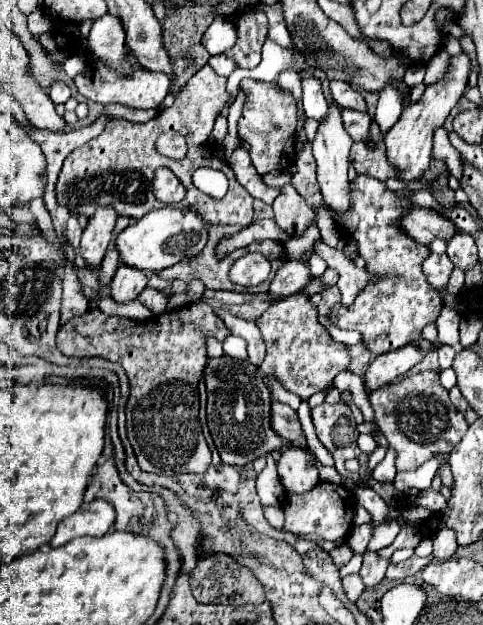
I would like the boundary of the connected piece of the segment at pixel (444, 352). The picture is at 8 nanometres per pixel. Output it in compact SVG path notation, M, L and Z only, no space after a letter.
M444 345L438 349L440 371L448 369L452 366L452 361L455 355L456 351L454 351L454 347L448 347L448 345Z

